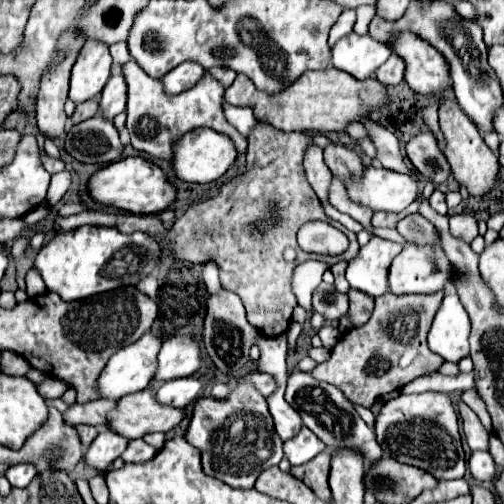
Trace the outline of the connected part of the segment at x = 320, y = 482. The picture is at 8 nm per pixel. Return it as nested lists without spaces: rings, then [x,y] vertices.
[[[321,452],[313,460],[291,468],[291,474],[295,478],[303,480],[309,488],[313,488],[321,500],[331,500],[331,490],[329,490],[329,482],[327,482],[329,470],[331,470],[329,460],[331,460],[331,454]]]

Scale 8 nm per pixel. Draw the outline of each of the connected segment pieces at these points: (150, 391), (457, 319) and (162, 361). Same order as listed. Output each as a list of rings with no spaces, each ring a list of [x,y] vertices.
[[[149,386],[121,398],[117,410],[109,414],[109,428],[117,430],[117,434],[125,434],[129,440],[143,438],[151,432],[173,430],[185,418],[185,410],[161,404],[155,394],[155,388]]]
[[[447,290],[429,330],[429,348],[447,362],[459,362],[469,356],[469,330],[469,318],[457,292]]]
[[[171,336],[163,342],[157,356],[159,368],[155,380],[173,380],[193,376],[203,364],[203,350],[193,336]]]

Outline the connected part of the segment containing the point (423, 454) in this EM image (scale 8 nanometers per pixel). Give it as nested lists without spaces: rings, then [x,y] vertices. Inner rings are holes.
[[[421,392],[401,394],[385,402],[375,420],[377,442],[389,458],[417,466],[437,480],[451,480],[465,476],[465,452],[459,436],[459,416],[455,412],[451,394],[447,392]]]

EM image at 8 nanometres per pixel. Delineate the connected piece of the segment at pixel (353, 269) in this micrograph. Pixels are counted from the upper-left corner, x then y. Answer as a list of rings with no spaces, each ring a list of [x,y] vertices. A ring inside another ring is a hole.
[[[373,236],[347,266],[347,282],[373,298],[387,292],[387,270],[403,244]]]

